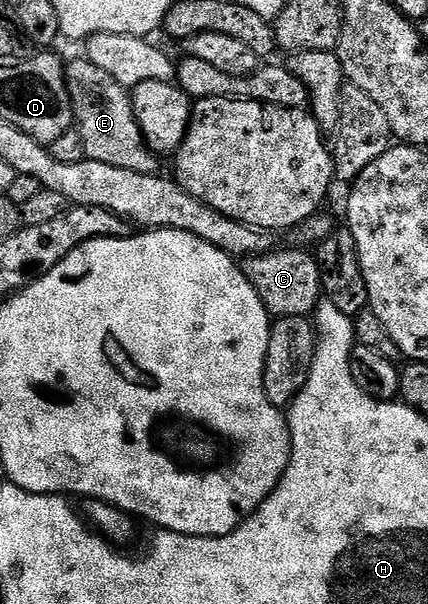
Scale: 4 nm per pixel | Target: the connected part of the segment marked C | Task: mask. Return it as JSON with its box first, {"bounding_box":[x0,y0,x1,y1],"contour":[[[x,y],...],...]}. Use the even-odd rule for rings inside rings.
{"bounding_box":[242,248,322,319],"contour":[[[277,248],[267,254],[253,254],[245,257],[242,262],[244,275],[250,280],[254,292],[262,300],[273,319],[286,316],[302,316],[307,318],[315,315],[316,307],[322,301],[320,273],[315,257],[304,248]]]}

